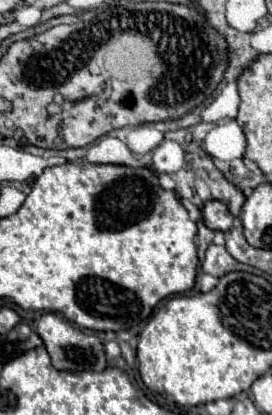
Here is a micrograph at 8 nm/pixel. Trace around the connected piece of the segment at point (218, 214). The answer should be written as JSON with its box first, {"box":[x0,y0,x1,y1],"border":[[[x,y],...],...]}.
{"box":[201,201,233,231],"border":[[[207,201],[207,205],[201,207],[201,219],[213,231],[227,231],[233,225],[233,215],[223,201]]]}

